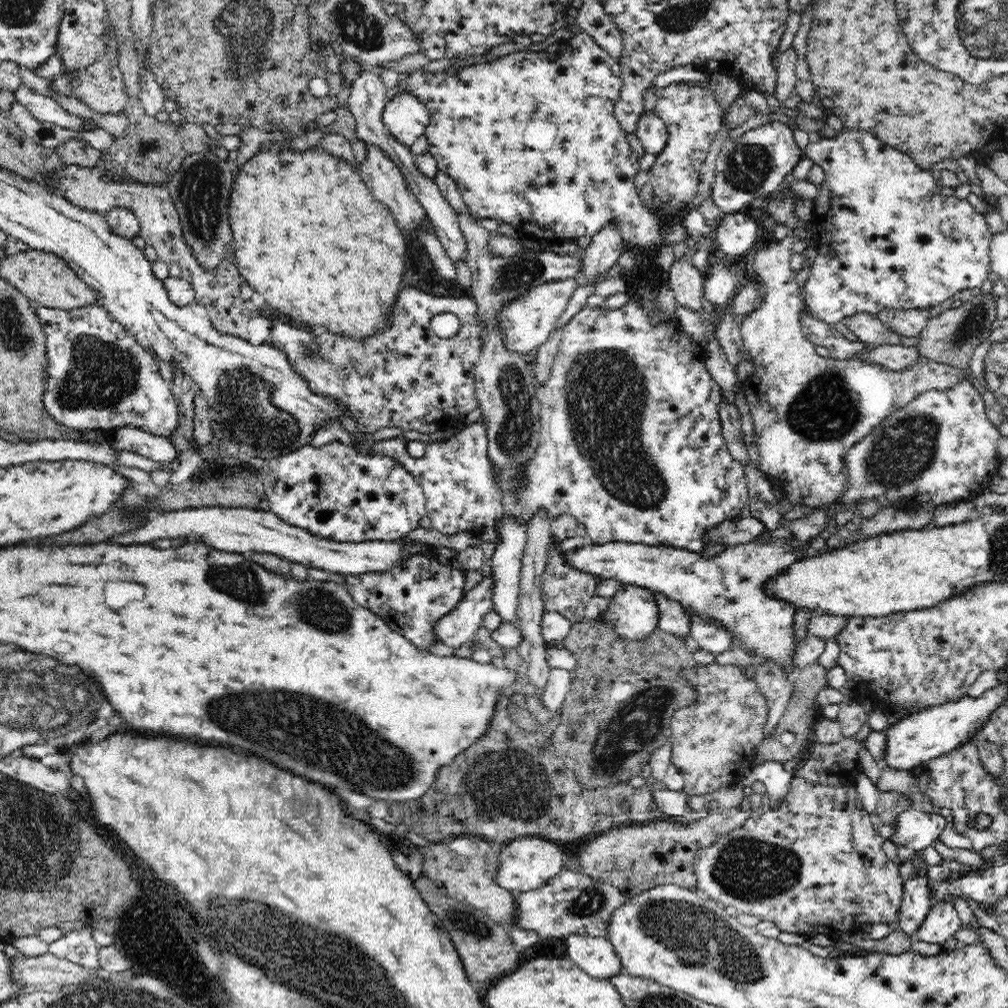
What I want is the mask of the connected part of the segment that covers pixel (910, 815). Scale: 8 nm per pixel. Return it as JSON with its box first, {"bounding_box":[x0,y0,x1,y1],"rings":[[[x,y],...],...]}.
{"bounding_box":[892,809,950,851],"rings":[[[906,809],[902,811],[896,822],[896,836],[892,841],[902,843],[914,851],[922,851],[934,846],[944,830],[949,827],[950,818],[944,813],[923,812],[921,809]]]}

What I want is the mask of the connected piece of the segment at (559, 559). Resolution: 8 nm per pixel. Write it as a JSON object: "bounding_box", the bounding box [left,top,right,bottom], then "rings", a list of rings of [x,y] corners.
{"bounding_box":[541,548,597,624],"rings":[[[551,548],[548,551],[548,560],[541,576],[543,591],[541,599],[546,613],[558,613],[566,616],[576,624],[585,620],[585,610],[588,602],[594,598],[597,582],[594,575],[570,563],[568,555],[562,549]]]}

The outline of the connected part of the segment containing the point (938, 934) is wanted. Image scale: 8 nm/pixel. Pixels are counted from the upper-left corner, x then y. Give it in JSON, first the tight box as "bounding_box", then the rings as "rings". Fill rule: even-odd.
{"bounding_box":[916,901,959,945],"rings":[[[953,901],[937,902],[928,912],[922,928],[916,935],[919,940],[940,945],[948,938],[955,937],[959,924],[958,910]]]}

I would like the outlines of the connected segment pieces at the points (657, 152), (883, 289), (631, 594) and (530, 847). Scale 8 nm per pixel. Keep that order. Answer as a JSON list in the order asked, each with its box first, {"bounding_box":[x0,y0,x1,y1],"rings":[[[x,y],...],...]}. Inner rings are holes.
[{"bounding_box":[636,113,670,157],"rings":[[[654,113],[644,114],[644,118],[638,124],[636,137],[642,141],[645,152],[660,157],[668,147],[670,139],[668,128]]]},{"bounding_box":[804,128,993,325],"rings":[[[848,128],[840,131],[832,139],[823,137],[820,142],[809,143],[806,146],[805,154],[816,165],[819,165],[825,173],[824,181],[818,185],[820,191],[818,196],[811,200],[813,213],[810,221],[815,233],[814,244],[817,245],[818,254],[816,254],[810,277],[804,286],[804,304],[807,304],[808,313],[816,320],[835,325],[842,322],[847,316],[858,313],[878,315],[884,310],[896,310],[897,312],[930,310],[930,308],[936,308],[936,306],[948,302],[956,294],[960,294],[968,288],[980,287],[986,280],[989,280],[988,275],[991,272],[989,251],[993,234],[988,222],[986,222],[986,218],[983,214],[976,212],[967,200],[960,200],[956,196],[944,196],[942,187],[936,183],[936,178],[932,176],[931,172],[921,168],[908,154],[885,145],[873,134],[848,130]]]},{"bounding_box":[599,584,662,643],"rings":[[[635,584],[622,585],[614,596],[610,597],[608,610],[599,618],[603,626],[608,627],[620,643],[644,643],[661,628],[662,610],[656,593]]]},{"bounding_box":[498,837,566,893],"rings":[[[522,837],[512,841],[502,848],[502,866],[498,872],[498,881],[507,890],[514,890],[518,893],[536,891],[537,888],[548,883],[548,880],[558,876],[564,868],[566,855],[559,842],[543,839],[542,837]]]}]

